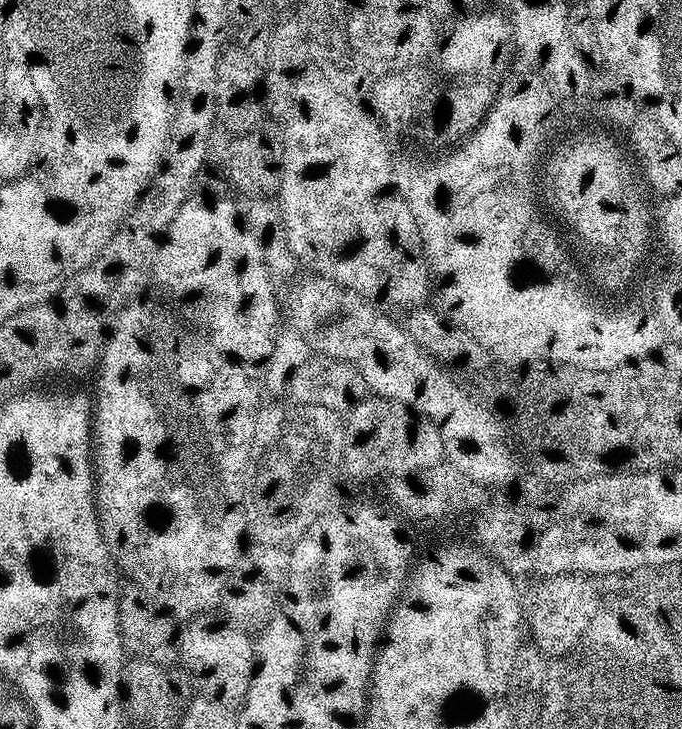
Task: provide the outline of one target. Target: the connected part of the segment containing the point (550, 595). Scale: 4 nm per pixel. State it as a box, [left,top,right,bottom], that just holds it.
[526,572,602,658]

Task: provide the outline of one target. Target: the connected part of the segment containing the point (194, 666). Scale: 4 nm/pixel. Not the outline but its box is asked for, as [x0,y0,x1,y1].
[176,618,256,702]

